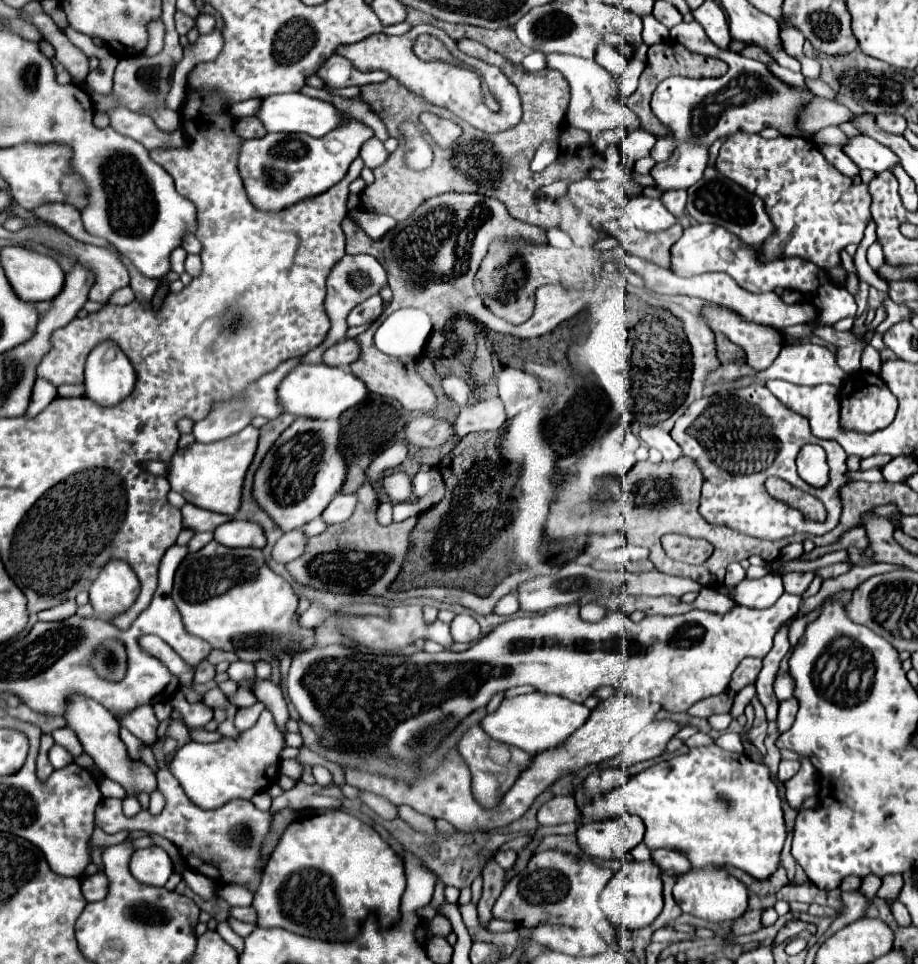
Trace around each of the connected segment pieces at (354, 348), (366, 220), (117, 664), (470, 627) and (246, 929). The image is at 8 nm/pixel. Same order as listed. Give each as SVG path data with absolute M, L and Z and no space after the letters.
M341 340L325 350L323 360L327 366L333 368L347 368L351 362L359 358L359 346L355 340Z
M363 208L351 210L349 216L365 230L365 234L367 234L371 240L379 240L381 234L387 234L387 232L397 224L391 216L365 212Z
M117 638L105 640L101 646L97 646L91 652L89 664L97 672L97 676L103 680L111 680L111 682L123 680L125 672L127 672L125 644Z
M457 614L451 622L451 636L455 642L475 642L479 638L479 624L469 614Z
M229 918L227 921L234 932L236 932L242 938L247 937L255 928L255 925L253 924L241 922L236 919Z

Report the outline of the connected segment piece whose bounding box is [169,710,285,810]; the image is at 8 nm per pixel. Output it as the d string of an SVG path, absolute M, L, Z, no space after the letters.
M263 710L257 724L251 730L241 732L237 738L221 736L213 744L187 742L175 752L175 758L169 762L171 774L179 780L181 788L199 808L213 810L221 808L233 798L251 800L255 794L265 792L279 778L281 750L285 748L285 736L277 730L269 710Z

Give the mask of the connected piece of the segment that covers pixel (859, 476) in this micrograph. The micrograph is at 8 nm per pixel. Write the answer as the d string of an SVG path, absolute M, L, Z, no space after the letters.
M871 468L871 470L855 470L855 472L847 472L849 480L867 480L867 482L881 482L883 474L879 468Z

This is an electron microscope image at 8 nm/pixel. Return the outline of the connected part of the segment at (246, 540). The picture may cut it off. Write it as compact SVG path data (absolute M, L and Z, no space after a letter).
M229 520L215 530L215 540L227 548L263 548L261 526L247 520Z

